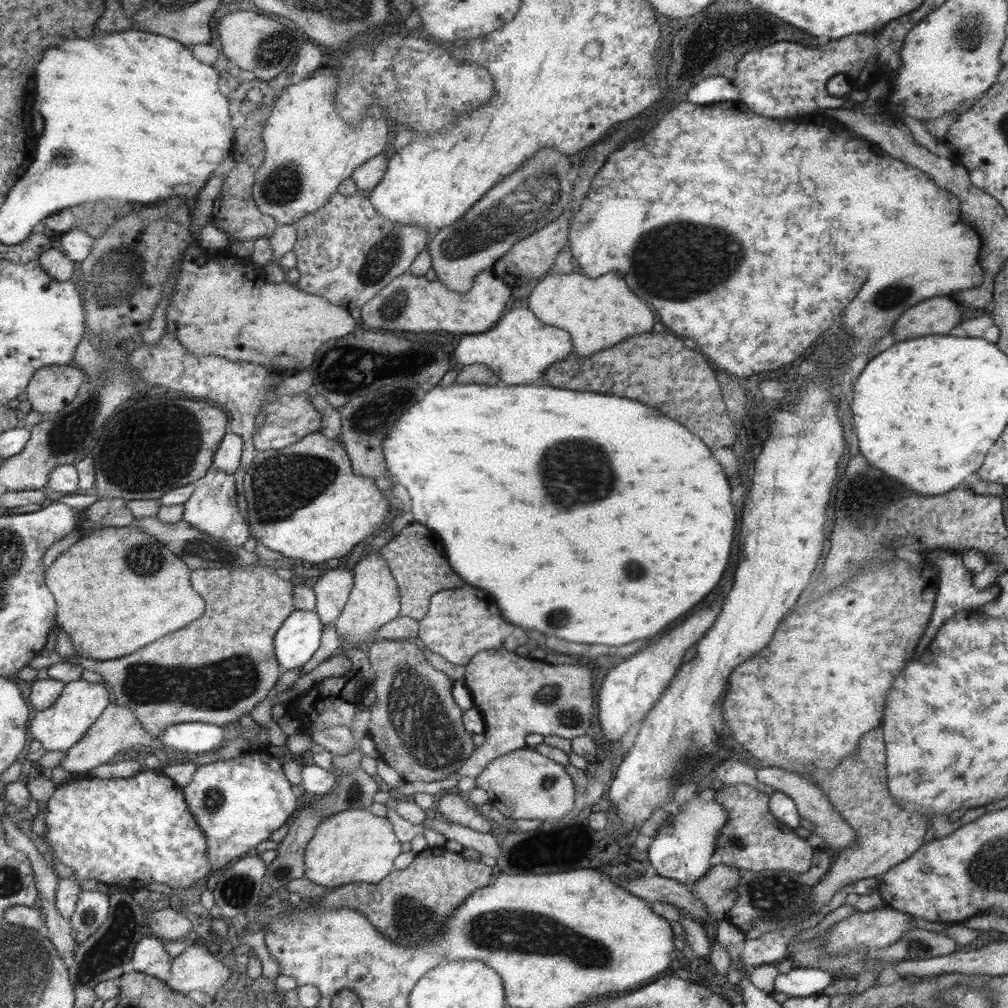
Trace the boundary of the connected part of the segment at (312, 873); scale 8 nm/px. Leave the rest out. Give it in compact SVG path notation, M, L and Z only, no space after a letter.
M369 809L344 810L320 822L304 856L305 877L330 889L354 882L378 884L395 868L399 854L400 839L394 836L386 817L375 816Z

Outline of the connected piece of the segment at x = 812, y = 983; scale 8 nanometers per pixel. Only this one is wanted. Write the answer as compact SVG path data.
M794 966L788 973L778 973L774 982L774 992L782 992L789 997L822 995L824 988L832 982L832 975L822 969Z

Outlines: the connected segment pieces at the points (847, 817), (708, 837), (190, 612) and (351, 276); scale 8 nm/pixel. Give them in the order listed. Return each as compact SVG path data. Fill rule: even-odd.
M880 728L872 730L872 734L866 734L866 738L860 740L860 750L856 750L856 758L846 758L836 770L816 768L809 773L808 778L828 797L834 811L854 828L856 840L852 842L852 846L836 854L823 881L812 890L810 904L804 912L794 914L790 920L782 920L782 922L758 920L754 922L754 928L745 933L748 939L756 940L776 929L786 929L790 925L806 921L826 906L841 888L865 878L887 873L918 852L919 848L925 844L924 836L928 827L931 826L931 819L918 812L907 812L896 802L892 792L888 792L886 748L884 748L884 738Z
M696 793L684 806L686 807L678 809L678 813L672 813L666 823L658 827L646 857L658 875L690 886L704 878L704 874L712 868L710 860L715 854L716 840L728 820L728 813L718 801L714 801L714 796L710 793Z
M132 524L96 528L91 536L80 538L76 546L58 558L58 562L48 570L48 584L60 602L60 626L70 634L76 646L76 655L96 661L110 661L144 648L164 634L188 626L204 614L204 598L200 598L190 586L191 572L183 558Z
M360 190L349 198L334 194L324 208L293 226L297 230L293 251L300 271L296 286L348 310L366 305L396 277L407 273L416 256L426 250L432 235L428 227L390 221L376 210L368 193Z

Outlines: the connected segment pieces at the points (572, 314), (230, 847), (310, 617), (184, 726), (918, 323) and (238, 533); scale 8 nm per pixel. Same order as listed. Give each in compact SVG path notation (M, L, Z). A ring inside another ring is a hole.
M576 271L570 274L549 273L542 277L528 300L528 308L540 321L572 334L576 352L582 356L610 348L628 336L652 332L656 322L652 308L648 308L628 288L618 272L604 274L604 278L588 278L576 274Z
M247 752L232 758L232 760L212 762L200 766L194 773L192 781L184 787L187 795L187 804L191 813L203 828L207 836L208 855L211 856L211 865L216 869L229 866L237 859L255 853L256 846L268 840L274 830L282 828L284 822L296 810L296 796L292 792L291 781L286 780L286 771L282 770L282 760L268 756L268 754L251 754Z
M296 610L276 634L276 658L284 670L298 670L316 654L320 646L322 624L316 612Z
M186 722L168 726L158 738L165 747L170 746L180 752L215 752L225 744L231 734L231 729L227 726L222 728L212 723ZM226 730L230 734L224 734Z
M930 298L928 302L920 302L896 322L894 326L894 342L912 340L928 334L948 334L958 322L962 314L958 306L948 298Z
M213 464L208 472L196 482L192 496L184 506L183 521L188 522L192 528L213 536L230 544L230 546L243 546L248 540L248 526L238 512L236 502L236 484L234 475L222 472Z

